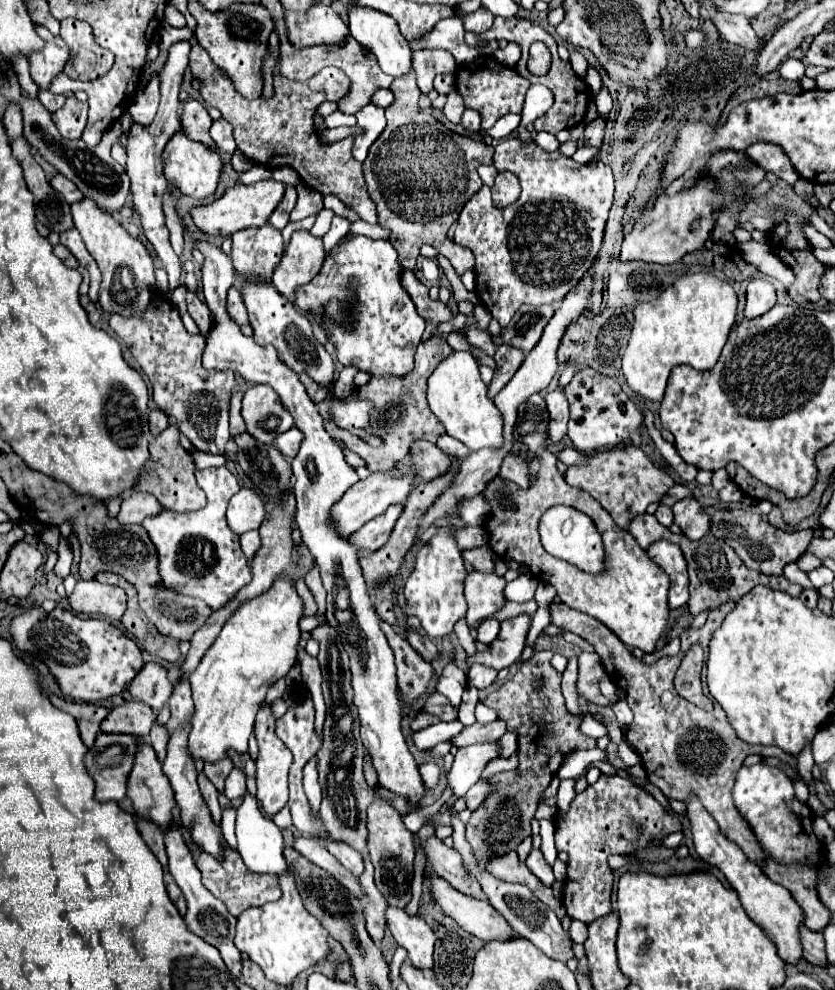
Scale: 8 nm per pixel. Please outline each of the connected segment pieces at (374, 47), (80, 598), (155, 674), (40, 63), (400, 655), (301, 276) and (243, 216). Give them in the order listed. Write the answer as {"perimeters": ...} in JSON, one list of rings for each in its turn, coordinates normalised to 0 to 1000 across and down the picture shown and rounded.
{"perimeters":[[[[420,7],[418,9],[418,31],[432,47],[437,47],[440,52],[444,52],[451,58],[459,74],[466,74],[471,78],[480,78],[495,70],[490,45],[487,45],[485,37],[475,31],[475,23],[466,15],[459,15],[456,11],[449,11],[442,7]]],[[[95,585],[87,599],[83,601],[83,609],[95,619],[123,619],[135,625],[145,625],[150,617],[150,597],[138,591],[123,591],[111,587]]],[[[174,670],[171,678],[154,692],[154,700],[159,706],[178,710],[183,718],[190,718],[202,708],[202,684],[200,676],[193,670]]],[[[42,25],[44,35],[51,39],[51,49],[49,52],[40,52],[35,56],[35,66],[37,66],[37,78],[40,82],[44,82],[47,90],[56,90],[59,82],[75,72],[80,58],[83,58],[83,47],[73,41],[73,45],[63,45],[68,43],[68,37],[61,35],[54,27]]],[[[456,627],[456,635],[466,647],[466,654],[473,660],[473,672],[475,672],[475,686],[478,696],[483,702],[485,712],[495,712],[502,704],[511,700],[511,692],[519,684],[519,676],[514,670],[504,666],[504,662],[487,649],[487,645],[478,643],[466,629]]],[[[353,233],[332,274],[327,276],[327,288],[337,298],[351,304],[351,294],[382,276],[387,262],[387,243],[370,233]]],[[[320,181],[320,183],[308,183],[303,187],[291,187],[284,185],[281,189],[272,191],[269,197],[260,203],[255,203],[253,207],[243,207],[243,209],[231,209],[229,211],[229,219],[234,223],[234,227],[250,235],[250,237],[269,237],[277,239],[279,235],[293,231],[293,229],[313,229],[317,227],[317,223],[325,219],[325,215],[329,213],[329,209],[334,207],[334,203],[341,197],[341,185],[334,185],[329,181]]]]}

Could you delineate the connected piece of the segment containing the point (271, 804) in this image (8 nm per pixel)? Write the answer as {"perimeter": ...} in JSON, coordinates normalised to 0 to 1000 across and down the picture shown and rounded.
{"perimeter":[[[325,710],[315,712],[313,718],[308,720],[305,726],[305,746],[310,753],[310,765],[308,765],[308,807],[313,811],[313,815],[317,817],[320,823],[329,823],[334,817],[339,817],[344,813],[344,783],[346,783],[346,775],[351,771],[351,763],[346,759],[346,755],[332,744],[329,740],[329,722],[325,718]]]}

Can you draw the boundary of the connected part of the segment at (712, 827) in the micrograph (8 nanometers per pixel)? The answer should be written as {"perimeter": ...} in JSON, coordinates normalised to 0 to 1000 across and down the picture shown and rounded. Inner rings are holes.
{"perimeter":[[[825,801],[820,807],[823,815],[823,827],[828,831],[828,841],[830,841],[830,854],[835,864],[851,876],[859,876],[873,890],[873,894],[885,902],[885,910],[895,924],[916,940],[916,944],[923,946],[923,951],[931,955],[931,961],[940,973],[952,973],[959,967],[959,955],[957,955],[957,944],[954,944],[954,934],[962,930],[962,922],[957,914],[947,908],[947,902],[940,900],[938,894],[923,890],[909,874],[897,870],[897,866],[890,862],[890,858],[878,852],[871,843],[863,841],[859,829],[844,819],[840,813],[837,805]]]}

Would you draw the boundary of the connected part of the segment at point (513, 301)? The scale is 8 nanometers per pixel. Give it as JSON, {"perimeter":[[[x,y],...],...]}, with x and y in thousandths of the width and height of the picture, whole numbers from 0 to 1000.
{"perimeter":[[[607,140],[593,146],[590,167],[595,172],[608,171],[624,183],[624,197],[617,205],[595,211],[588,203],[588,191],[576,189],[552,211],[543,243],[566,254],[569,258],[569,296],[576,308],[605,330],[624,308],[667,308],[701,278],[705,266],[717,258],[727,215],[734,203],[734,177],[725,165],[713,169],[689,165],[669,153],[655,155],[636,144]]]}

